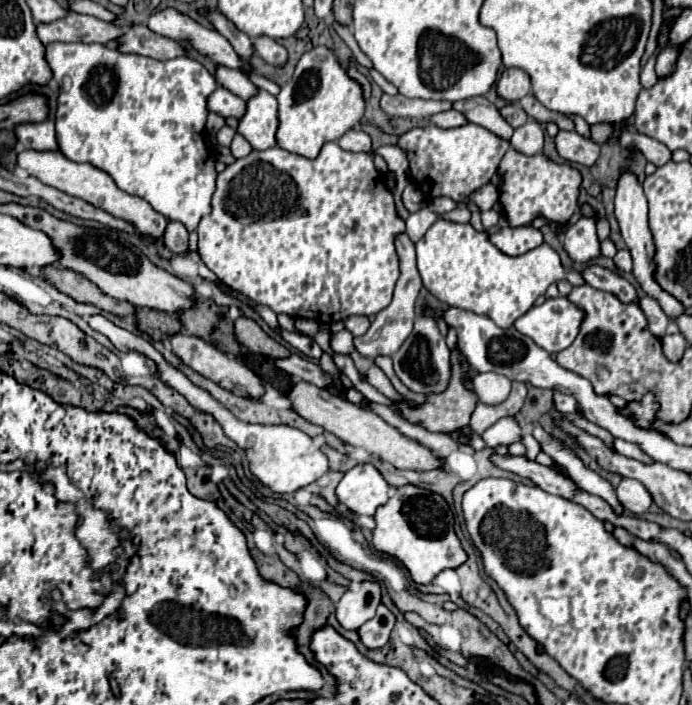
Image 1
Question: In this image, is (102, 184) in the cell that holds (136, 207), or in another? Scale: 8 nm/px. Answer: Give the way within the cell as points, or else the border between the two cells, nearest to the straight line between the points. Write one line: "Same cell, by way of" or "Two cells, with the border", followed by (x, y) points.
Same cell, by way of (117, 196)

